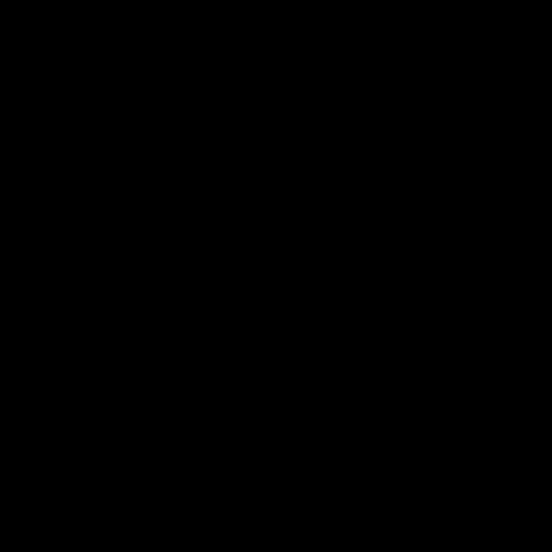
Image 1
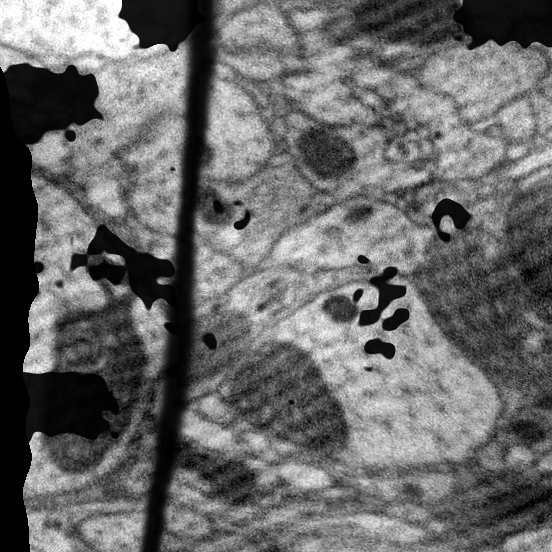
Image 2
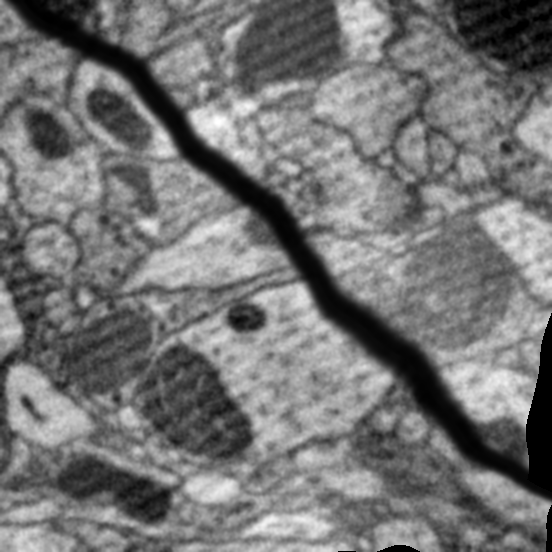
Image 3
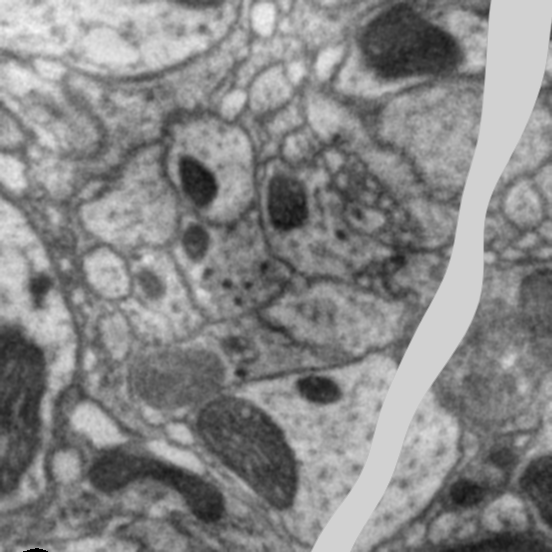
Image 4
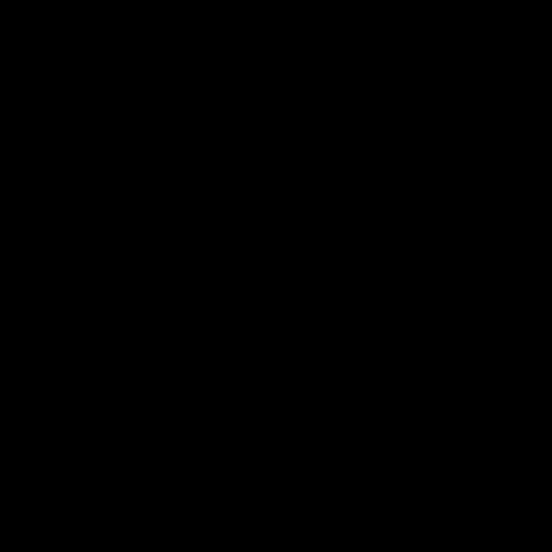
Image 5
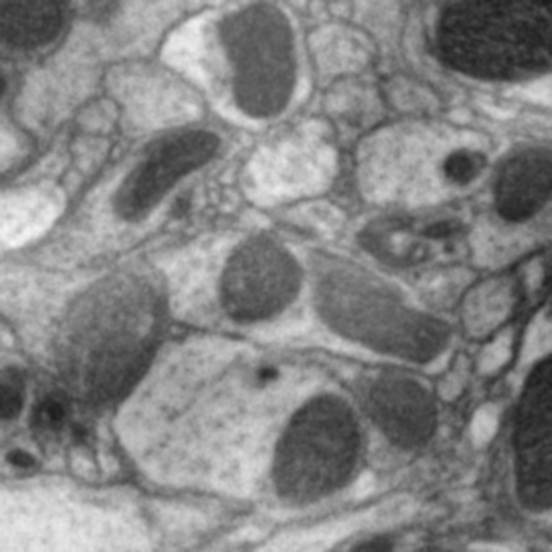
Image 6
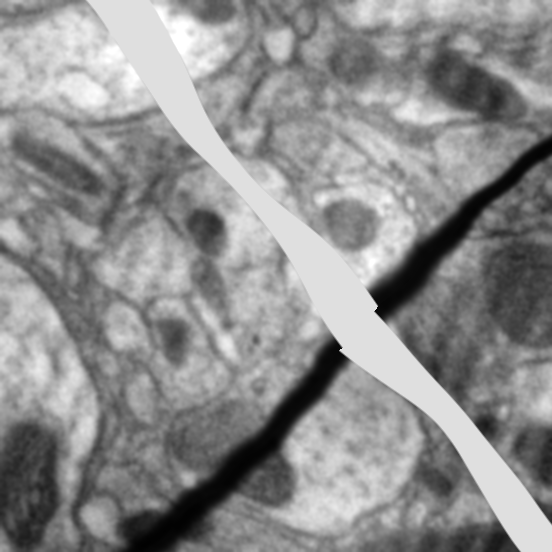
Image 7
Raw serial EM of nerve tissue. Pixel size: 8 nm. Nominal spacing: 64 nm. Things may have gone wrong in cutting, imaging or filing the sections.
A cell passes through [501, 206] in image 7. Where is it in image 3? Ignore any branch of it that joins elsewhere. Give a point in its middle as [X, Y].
[410, 142]

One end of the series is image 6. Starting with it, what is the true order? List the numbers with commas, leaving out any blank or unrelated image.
6, 3, 2, 4, 7

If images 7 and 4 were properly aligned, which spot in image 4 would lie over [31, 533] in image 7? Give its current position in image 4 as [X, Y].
[5, 483]

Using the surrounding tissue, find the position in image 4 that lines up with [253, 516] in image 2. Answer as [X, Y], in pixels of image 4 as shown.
[213, 537]

